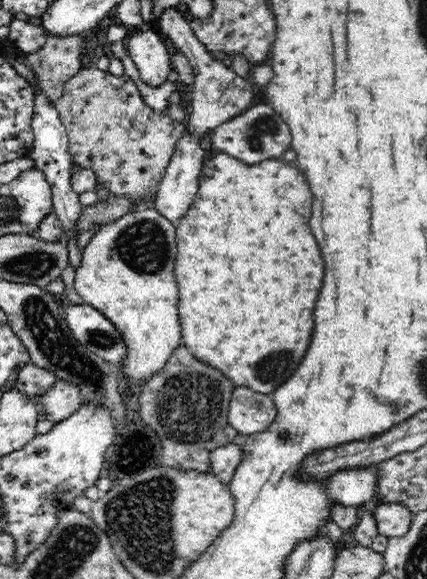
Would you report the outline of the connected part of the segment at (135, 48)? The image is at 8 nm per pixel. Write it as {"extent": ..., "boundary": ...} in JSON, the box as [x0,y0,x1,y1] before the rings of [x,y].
{"extent":[127,26,171,90],"boundary":[[[151,26],[139,30],[128,39],[127,54],[135,63],[138,70],[138,77],[150,88],[158,90],[158,87],[167,83],[167,76],[171,72],[171,56],[167,47],[166,37]]]}

